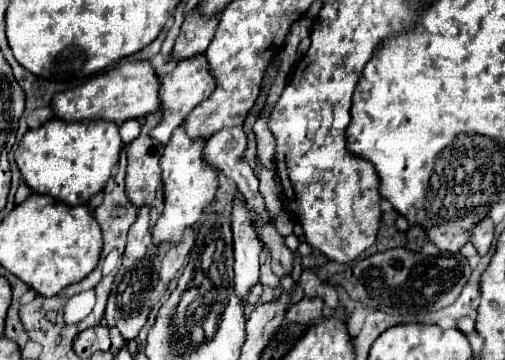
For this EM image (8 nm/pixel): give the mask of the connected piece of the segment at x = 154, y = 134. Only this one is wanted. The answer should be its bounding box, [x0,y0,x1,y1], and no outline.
[151,54,217,144]

